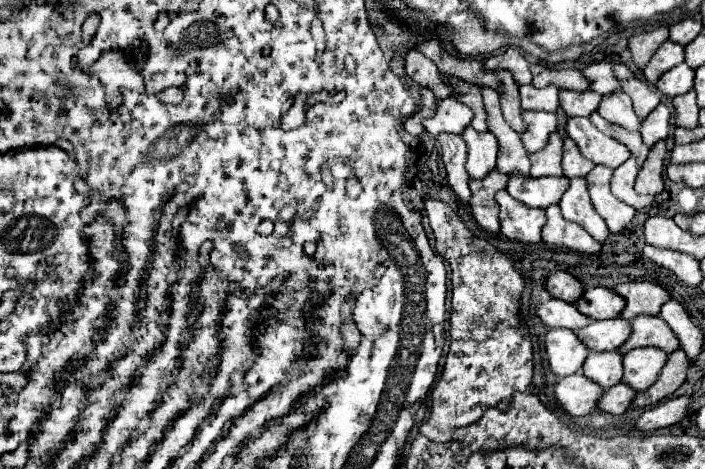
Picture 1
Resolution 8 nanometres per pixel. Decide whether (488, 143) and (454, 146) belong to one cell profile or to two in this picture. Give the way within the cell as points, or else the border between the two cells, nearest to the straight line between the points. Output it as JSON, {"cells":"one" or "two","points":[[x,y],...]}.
{"cells":"two","points":[[461,134],[461,137],[465,140],[467,146],[466,170],[470,178]]}

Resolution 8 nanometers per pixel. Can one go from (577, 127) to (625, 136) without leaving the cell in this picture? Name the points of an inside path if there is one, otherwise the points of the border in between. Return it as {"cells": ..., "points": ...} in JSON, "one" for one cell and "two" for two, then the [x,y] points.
{"cells":"two","points":[[589,117],[591,123],[599,131],[602,131],[609,137],[614,137],[623,145],[626,145],[632,154]]}

